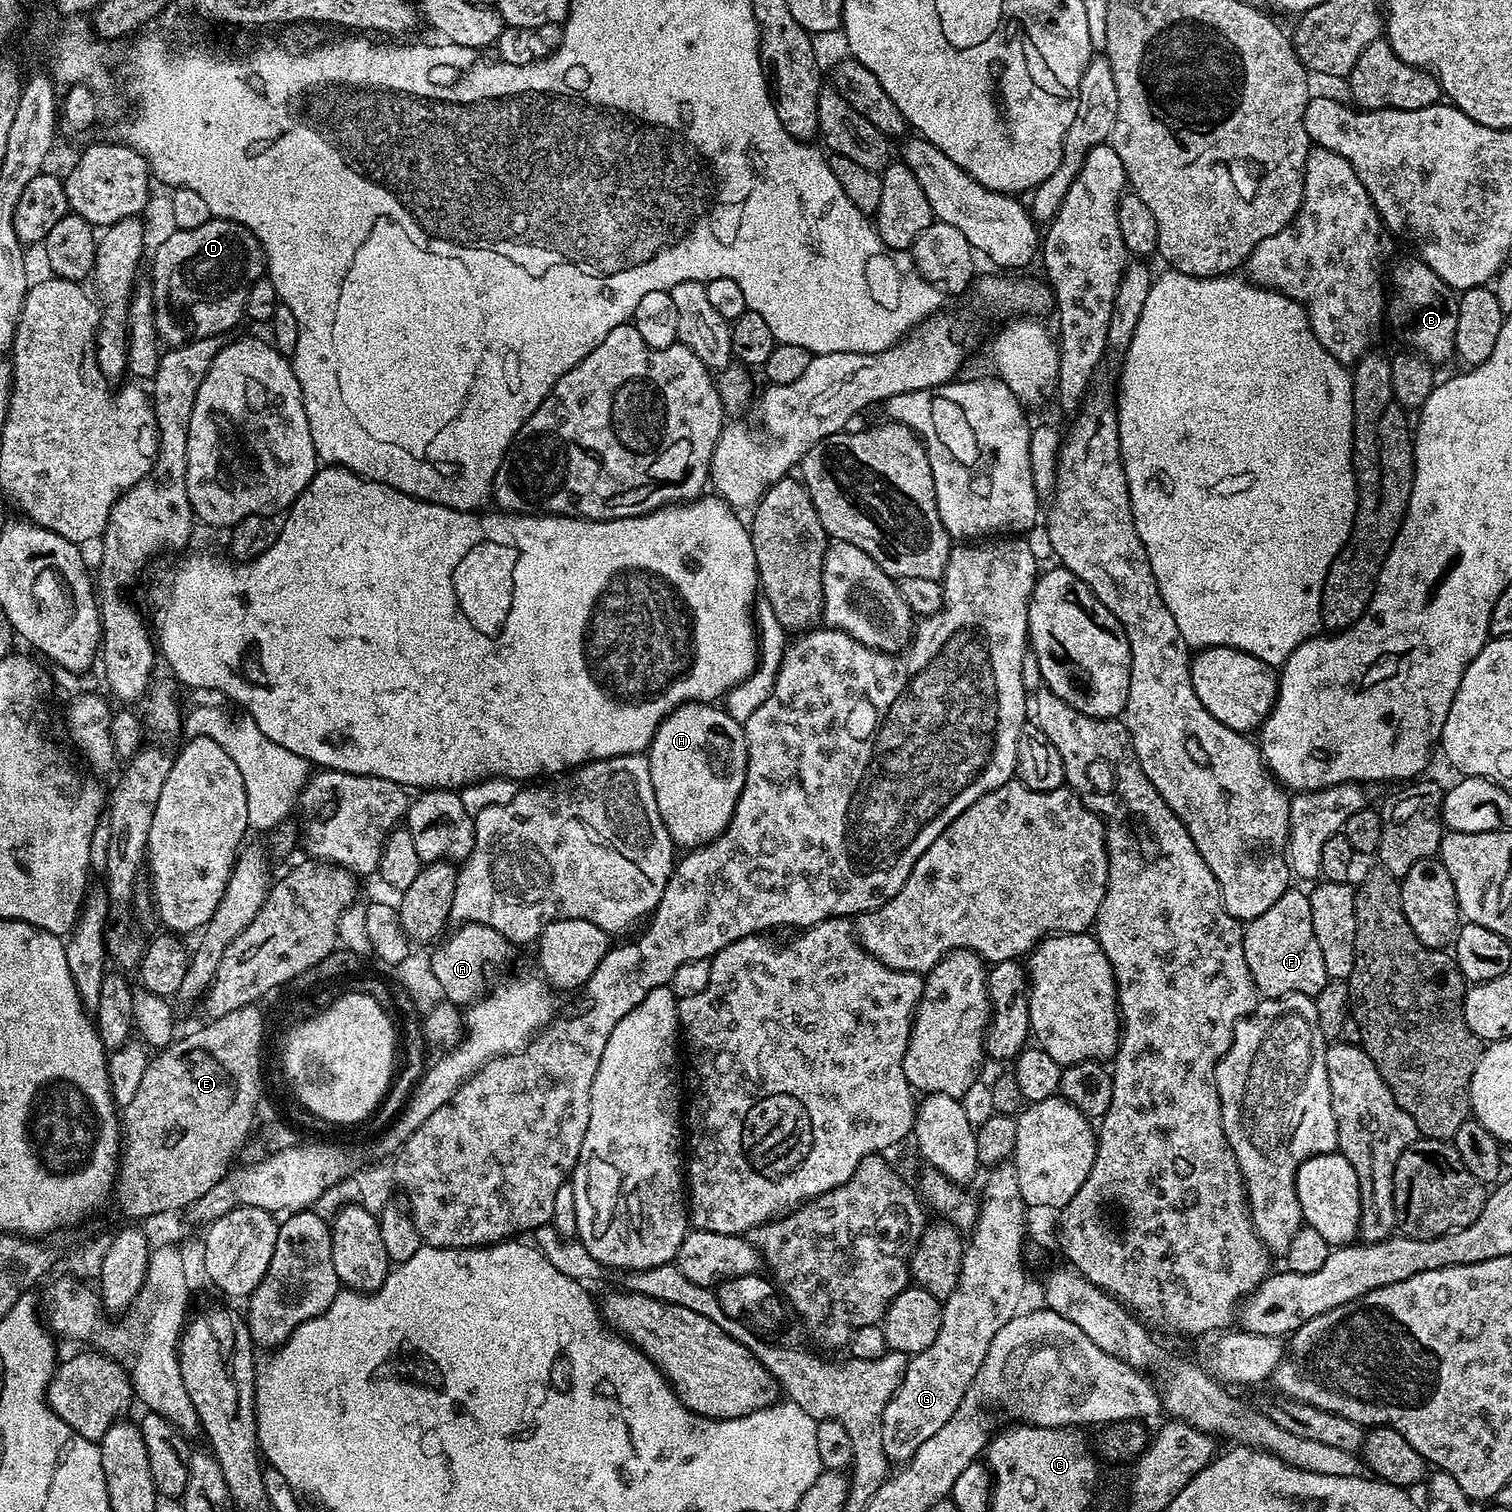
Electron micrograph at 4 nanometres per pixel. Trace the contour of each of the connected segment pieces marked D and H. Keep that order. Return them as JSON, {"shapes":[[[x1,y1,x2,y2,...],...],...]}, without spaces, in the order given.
{"shapes":[[[215,218,208,220,202,226,194,226,193,228,176,228,172,233,161,242,156,248,156,253,152,256,152,320,156,323,154,329,155,335,159,337,165,345,179,346,193,338,202,336,210,336,213,334,225,334,235,326,239,320,245,319,244,307,246,306,246,298,248,297,248,284,244,276,248,276,249,281,261,279,266,272,266,261,264,259,264,251,258,242,258,238,250,230,246,230,246,226,235,224,233,220,217,220]],[[697,702,695,704,680,704,666,717,658,726,658,730,652,739,652,745,646,749,648,765,650,766,650,782,654,786,654,798,658,798,658,814,662,814,662,822,670,834,673,845,680,850,691,850,701,848,703,844,708,844,716,840,726,830,730,818,734,814,734,806,742,794,742,786,746,782,746,762,748,761,748,751,746,750,746,738,744,737,744,725,739,720,730,718,730,714,723,707,712,702]]]}

